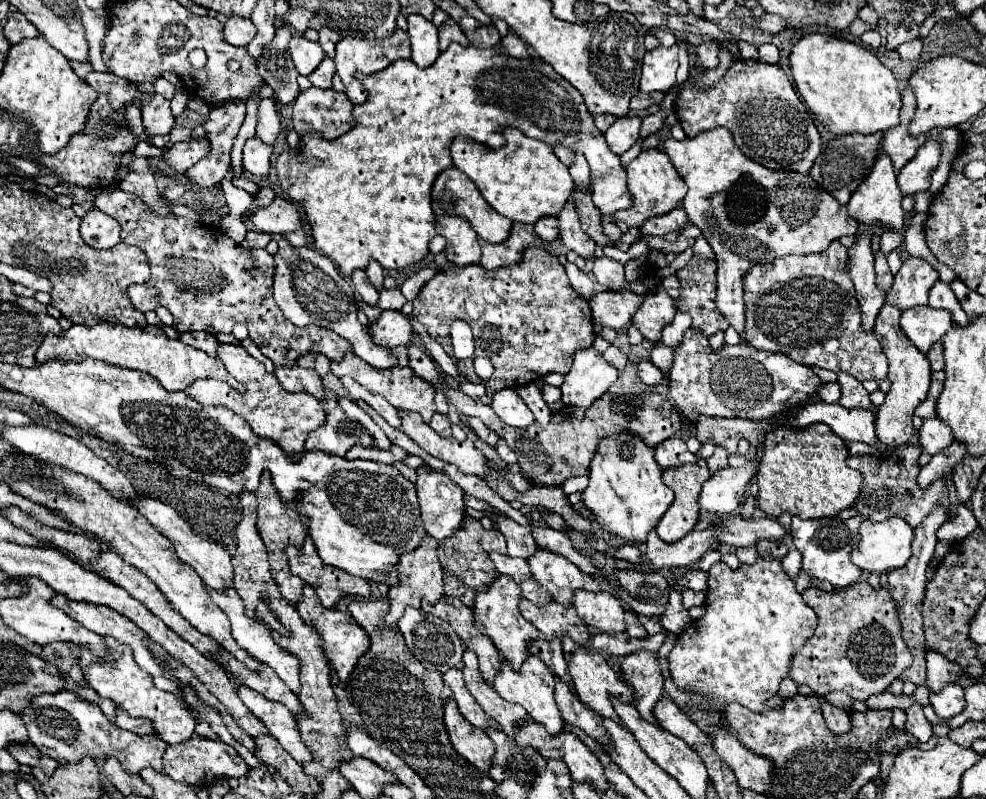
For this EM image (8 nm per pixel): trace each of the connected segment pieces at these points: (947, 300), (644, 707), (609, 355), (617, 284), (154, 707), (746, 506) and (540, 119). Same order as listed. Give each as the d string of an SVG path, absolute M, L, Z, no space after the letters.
M937 280L933 284L933 288L929 290L929 306L949 310L953 322L957 322L957 324L967 324L969 322L969 316L963 312L957 296L953 296L953 290L949 288L949 284L945 284L941 280Z
M637 650L627 654L621 662L621 670L627 676L627 682L635 688L637 694L637 710L647 722L655 722L653 706L663 696L663 676L657 660L657 652Z
M609 346L609 348L603 352L603 358L605 358L609 364L613 364L617 370L623 370L623 366L625 366L625 362L627 362L627 356L625 356L617 346Z
M607 256L595 258L593 260L593 274L595 274L597 282L607 286L609 290L617 292L621 288L627 288L625 276L623 276L623 264L619 264L617 260L611 260Z
M103 638L105 644L111 648L109 656L99 658L89 652L89 648L81 648L79 664L85 674L85 682L103 698L111 698L117 706L125 708L131 716L145 716L153 722L157 734L167 742L167 744L177 744L185 742L195 734L195 716L191 708L185 704L185 700L177 694L169 694L165 690L155 688L151 676L137 666L133 660L133 650L121 646L113 638Z
M747 496L743 502L741 502L741 508L739 508L739 516L741 518L745 518L745 520L749 520L749 518L753 518L753 512L755 512L755 496Z
M451 44L429 68L419 68L413 60L397 60L377 74L361 74L357 80L361 80L369 92L367 102L353 110L357 124L337 140L325 140L323 136L309 132L309 136L301 136L297 148L283 150L275 162L281 190L287 198L299 198L295 204L303 210L307 224L311 226L315 248L329 256L343 276L351 276L357 268L365 270L371 260L377 260L385 270L395 270L415 264L429 254L429 242L437 236L435 214L431 214L429 208L431 186L435 176L453 164L449 146L457 136L465 136L489 148L499 148L503 142L503 128L513 126L545 144L567 144L569 148L583 152L591 166L593 204L601 214L615 214L632 204L625 186L627 178L621 156L609 150L603 132L595 128L593 116L581 94L541 58L517 60L497 54L493 48L479 50Z

